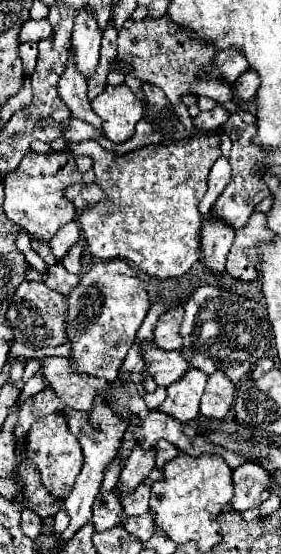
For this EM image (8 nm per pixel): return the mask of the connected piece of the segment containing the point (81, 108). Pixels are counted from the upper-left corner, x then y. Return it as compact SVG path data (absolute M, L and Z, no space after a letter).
M73 50L69 54L67 70L59 80L59 96L67 104L67 108L71 110L73 118L79 118L79 120L87 122L87 124L95 126L101 132L101 118L91 108L91 102L87 98L87 80L75 68Z

